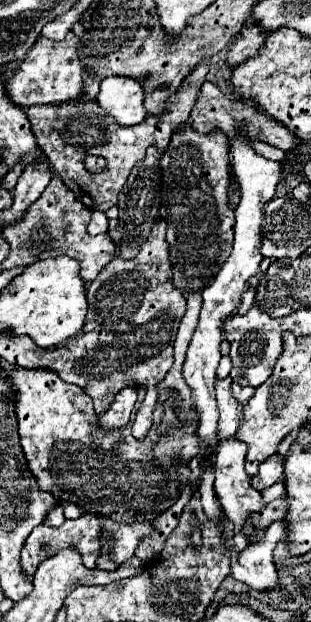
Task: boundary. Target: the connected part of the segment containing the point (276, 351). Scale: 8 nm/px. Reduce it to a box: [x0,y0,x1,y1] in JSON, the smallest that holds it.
[224,304,282,388]

